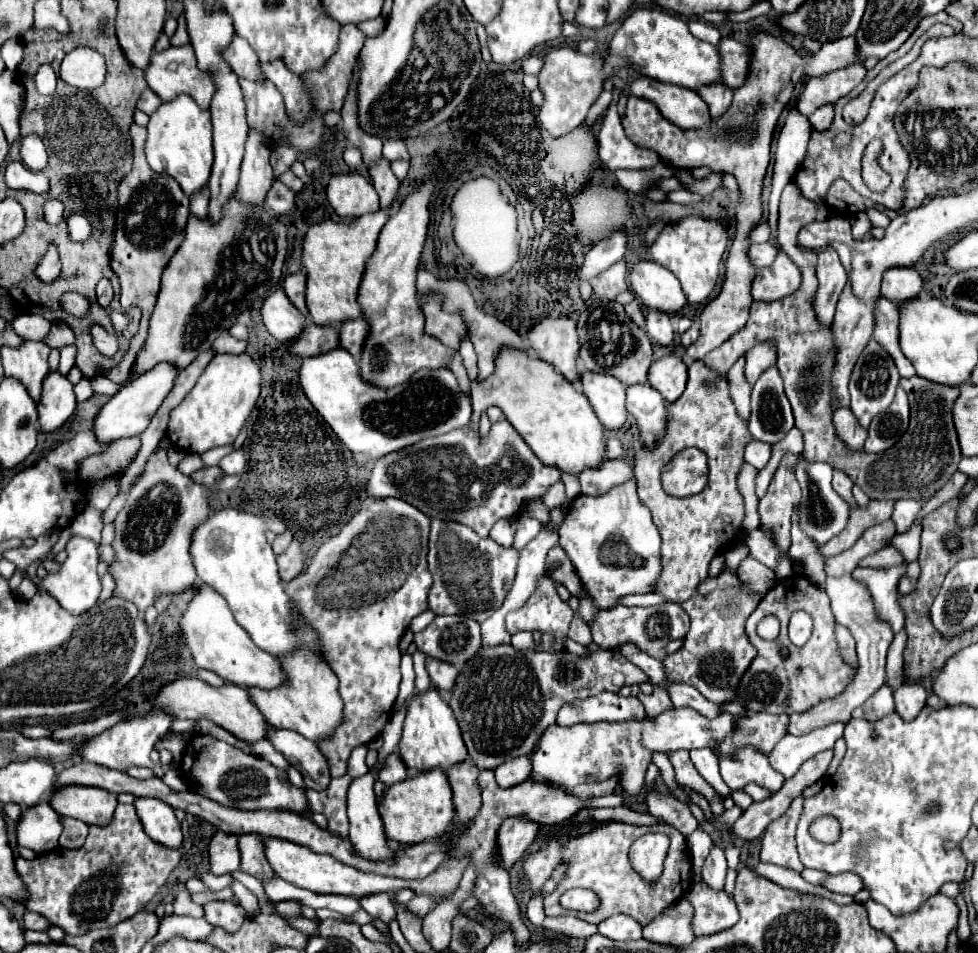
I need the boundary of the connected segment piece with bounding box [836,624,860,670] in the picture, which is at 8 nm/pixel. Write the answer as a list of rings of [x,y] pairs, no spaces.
[[[836,624],[836,640],[838,640],[838,652],[844,662],[848,662],[852,668],[858,670],[858,658],[856,658],[856,648],[854,648],[854,638],[846,626]]]

